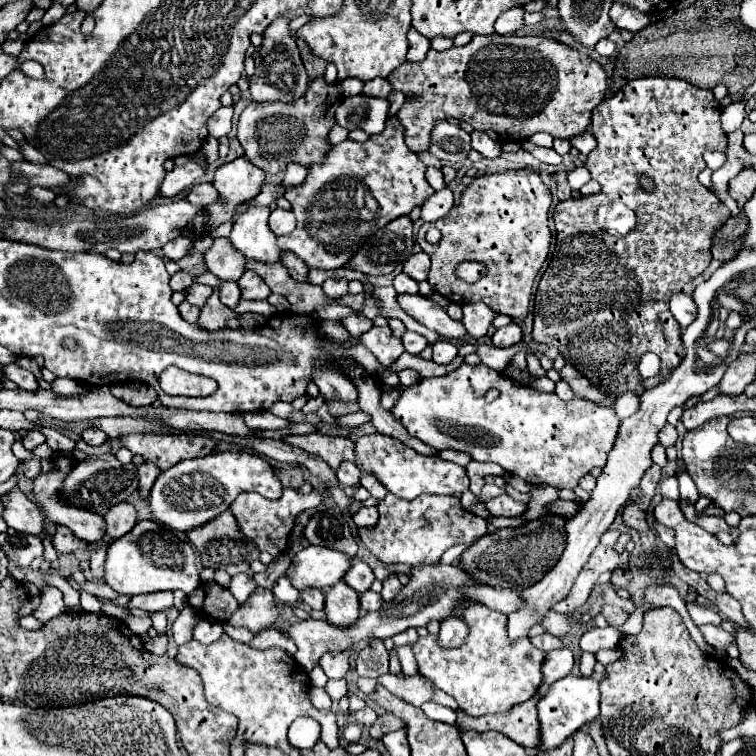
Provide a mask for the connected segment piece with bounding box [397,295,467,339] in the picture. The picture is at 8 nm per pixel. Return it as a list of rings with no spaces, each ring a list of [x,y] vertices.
[[[397,295],[401,309],[421,325],[441,333],[447,339],[461,339],[467,335],[461,321],[453,321],[447,311],[423,295]]]

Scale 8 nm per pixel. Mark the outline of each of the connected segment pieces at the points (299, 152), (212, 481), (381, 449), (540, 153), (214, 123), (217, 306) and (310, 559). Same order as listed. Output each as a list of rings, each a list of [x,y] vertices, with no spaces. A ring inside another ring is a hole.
[[[313,79],[305,95],[293,103],[251,103],[237,125],[237,139],[245,149],[245,157],[265,173],[279,173],[291,161],[305,167],[319,163],[329,151],[327,133],[335,125],[339,101],[343,101],[343,95],[337,83],[327,85],[325,79]]]
[[[253,451],[209,453],[207,457],[181,461],[157,477],[149,495],[151,513],[171,529],[191,531],[227,511],[241,491],[255,491],[267,499],[279,499],[283,487],[273,475],[271,465]]]
[[[373,433],[359,437],[355,441],[355,463],[361,469],[363,475],[371,473],[383,483],[383,487],[401,497],[401,499],[415,499],[423,493],[435,493],[435,495],[461,495],[469,489],[469,477],[461,465],[455,465],[451,461],[443,461],[439,457],[425,457],[411,447],[405,447],[401,441]]]
[[[529,141],[521,143],[521,147],[523,147],[525,151],[529,151],[533,157],[537,157],[539,161],[545,161],[545,163],[551,163],[551,165],[561,163],[561,155],[557,155],[553,149],[547,149],[547,147],[537,147],[537,145],[529,143]]]
[[[222,106],[219,111],[215,111],[213,117],[207,121],[207,131],[211,137],[223,137],[229,135],[232,129],[233,106]]]
[[[215,289],[213,295],[209,297],[207,305],[201,309],[201,315],[199,315],[197,325],[201,329],[205,329],[205,331],[217,331],[217,329],[223,329],[225,323],[227,323],[227,319],[233,319],[233,317],[237,317],[237,313],[231,311],[231,309],[227,309],[219,301],[219,293]]]
[[[309,545],[293,557],[285,577],[289,577],[291,585],[299,591],[305,587],[323,589],[335,585],[349,567],[351,559],[345,559],[343,553]]]

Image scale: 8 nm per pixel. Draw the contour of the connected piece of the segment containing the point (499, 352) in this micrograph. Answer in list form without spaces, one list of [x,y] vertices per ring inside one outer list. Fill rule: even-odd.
[[[523,341],[517,343],[515,347],[507,347],[507,349],[499,349],[499,347],[485,345],[485,343],[477,343],[475,347],[477,347],[477,355],[481,357],[481,361],[483,361],[487,367],[495,369],[495,371],[503,371],[503,369],[509,365],[509,361],[511,361],[511,357],[513,357],[515,353],[519,353],[519,351],[529,351],[529,345],[523,343]]]

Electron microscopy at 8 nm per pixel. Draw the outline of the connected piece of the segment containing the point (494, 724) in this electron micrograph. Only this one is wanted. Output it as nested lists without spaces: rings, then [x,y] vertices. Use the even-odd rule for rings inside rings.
[[[539,695],[533,699],[519,703],[517,707],[499,713],[499,715],[485,715],[485,717],[471,717],[463,711],[457,711],[457,727],[461,729],[475,729],[475,731],[499,731],[519,743],[521,747],[533,751],[537,747],[537,739],[541,739],[539,723],[537,723],[537,701]]]

